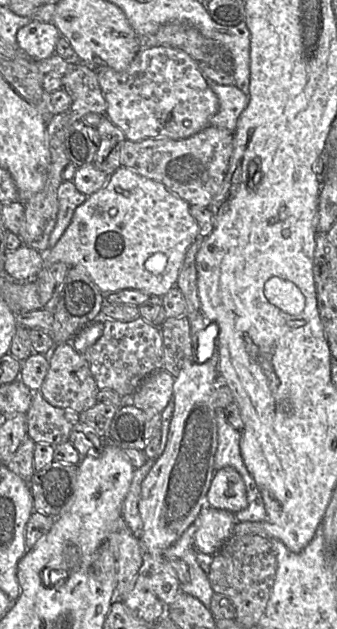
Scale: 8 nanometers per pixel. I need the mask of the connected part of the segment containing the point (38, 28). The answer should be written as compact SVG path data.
M31 21L17 31L18 47L31 59L46 59L56 50L62 35L52 23Z

